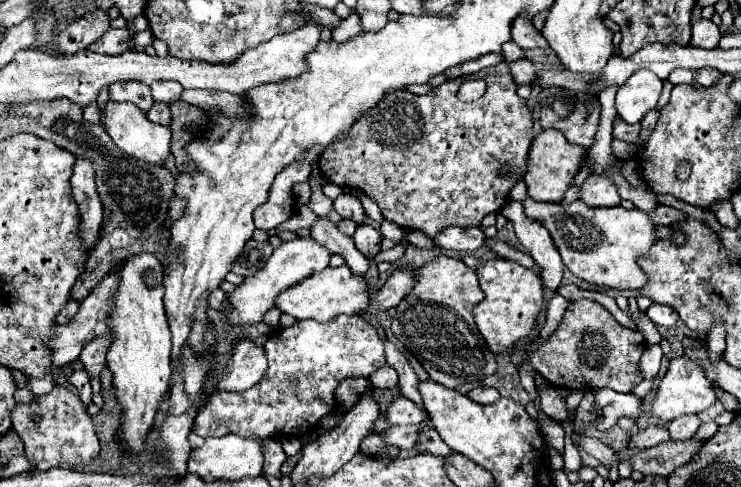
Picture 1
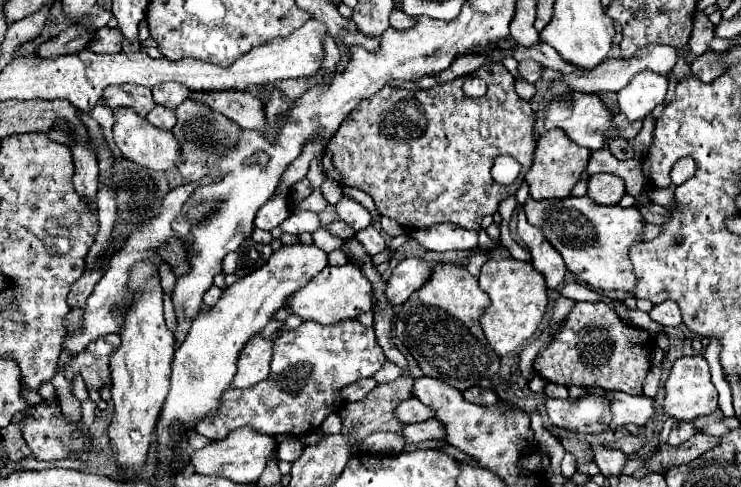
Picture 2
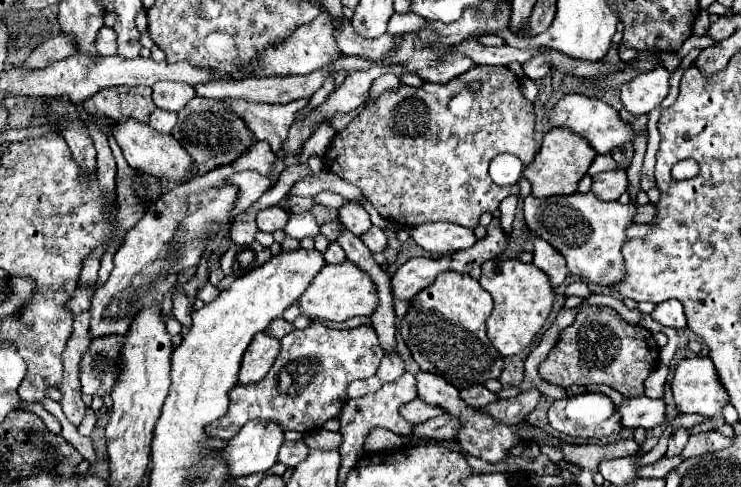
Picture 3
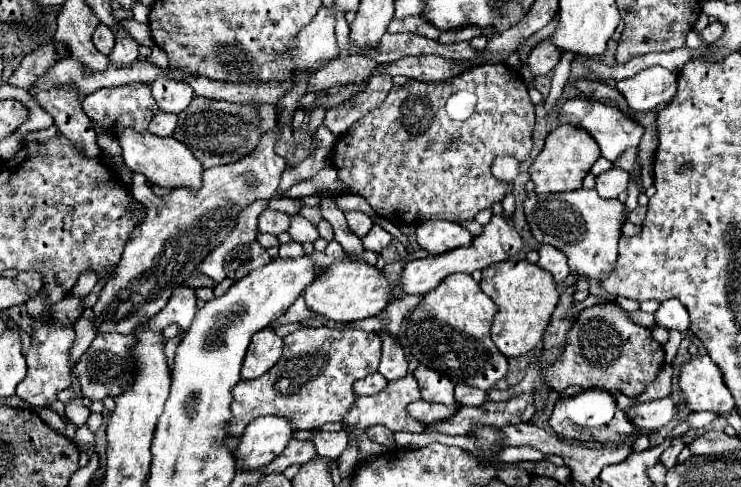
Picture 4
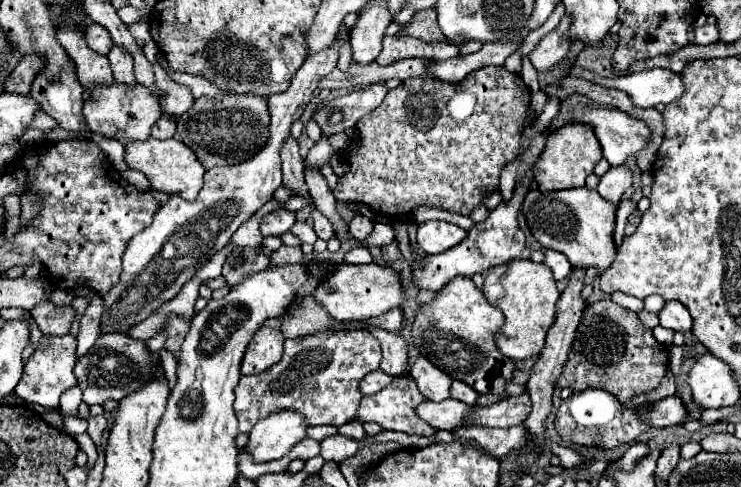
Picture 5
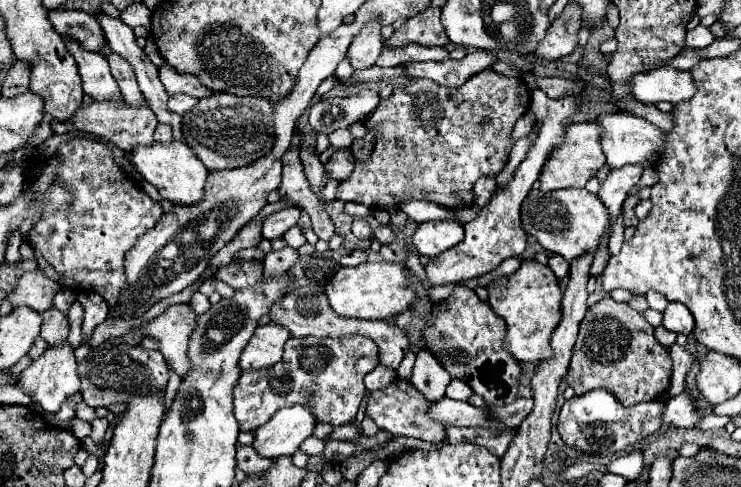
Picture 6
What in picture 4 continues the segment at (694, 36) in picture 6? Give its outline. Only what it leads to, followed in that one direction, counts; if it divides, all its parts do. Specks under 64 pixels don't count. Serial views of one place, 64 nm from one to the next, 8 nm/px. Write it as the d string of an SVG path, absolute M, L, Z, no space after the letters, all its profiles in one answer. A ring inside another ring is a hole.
M714 22L714 24L708 24L702 32L700 32L700 36L708 42L708 44L714 44L720 36L724 34L724 24L722 22Z

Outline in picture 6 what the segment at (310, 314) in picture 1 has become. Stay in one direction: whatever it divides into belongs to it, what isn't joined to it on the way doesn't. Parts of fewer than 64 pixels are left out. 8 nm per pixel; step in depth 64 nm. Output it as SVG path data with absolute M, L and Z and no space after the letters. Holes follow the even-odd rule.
M366 262L354 268L340 268L324 286L324 294L328 296L328 302L338 316L360 320L380 320L392 314L400 314L408 310L408 306L416 298L416 292L408 282L408 270L402 262Z

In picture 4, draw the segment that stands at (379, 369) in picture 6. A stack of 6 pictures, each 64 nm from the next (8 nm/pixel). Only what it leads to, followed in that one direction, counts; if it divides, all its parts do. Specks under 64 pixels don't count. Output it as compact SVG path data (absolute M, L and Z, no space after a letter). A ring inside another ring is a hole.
M374 372L374 374L370 374L368 378L358 380L358 382L354 384L354 394L358 394L358 396L372 396L372 394L380 392L386 384L388 384L388 380L386 380L384 376L380 376L378 372Z

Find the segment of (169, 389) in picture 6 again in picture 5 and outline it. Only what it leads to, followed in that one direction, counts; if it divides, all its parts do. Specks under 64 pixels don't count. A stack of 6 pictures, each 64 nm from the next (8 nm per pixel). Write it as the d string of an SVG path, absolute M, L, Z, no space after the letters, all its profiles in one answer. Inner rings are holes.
M162 348L159 351L159 355L161 357L164 374L166 376L166 379L168 380L170 389L172 389L175 386L177 380L177 360L175 359L174 355L165 348Z

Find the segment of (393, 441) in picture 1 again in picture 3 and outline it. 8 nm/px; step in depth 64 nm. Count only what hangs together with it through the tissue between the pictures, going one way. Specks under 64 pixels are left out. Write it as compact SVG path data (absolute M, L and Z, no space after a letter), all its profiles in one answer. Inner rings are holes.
M438 416L438 418L432 418L428 422L422 422L422 424L416 424L412 434L416 438L424 438L424 440L450 440L456 430L458 430L460 422L454 418L454 416Z

